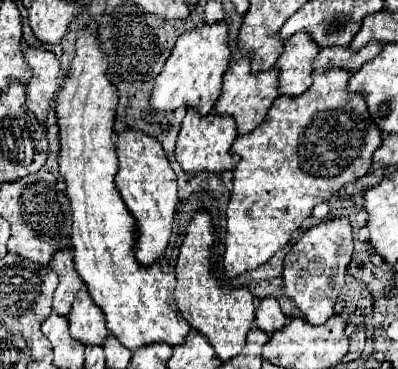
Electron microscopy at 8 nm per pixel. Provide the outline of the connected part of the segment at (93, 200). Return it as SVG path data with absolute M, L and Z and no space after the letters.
M89 23L83 31L77 33L75 43L75 57L69 65L69 71L63 75L63 83L55 97L55 113L59 125L59 173L67 185L67 197L71 201L71 219L73 219L73 263L77 273L83 277L95 305L101 307L107 319L107 329L115 335L127 349L137 351L149 343L169 343L179 345L189 333L189 323L181 317L175 301L175 273L163 273L159 261L149 267L143 267L135 259L135 237L137 225L135 217L123 203L113 179L117 173L117 151L115 151L115 137L113 137L113 121L115 121L115 107L117 107L117 89L107 79L107 55L97 45L97 25Z

